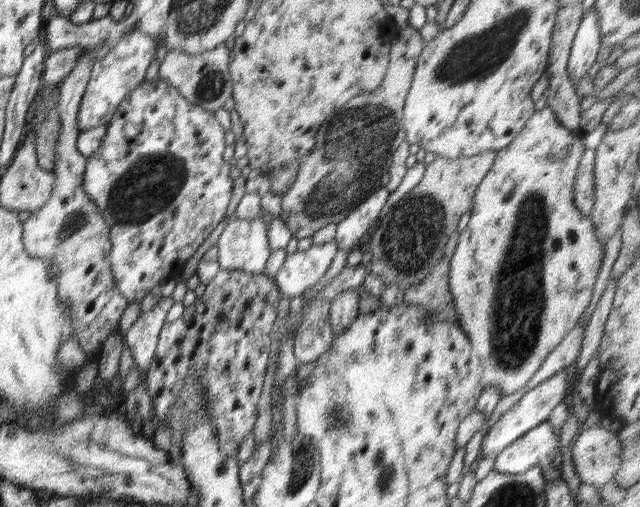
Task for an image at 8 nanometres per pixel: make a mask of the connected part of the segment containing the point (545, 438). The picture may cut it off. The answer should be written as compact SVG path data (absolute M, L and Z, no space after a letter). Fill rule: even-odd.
M549 420L543 421L494 457L493 470L498 474L520 474L538 466L544 481L558 479L561 470L554 466L558 446L558 432Z

